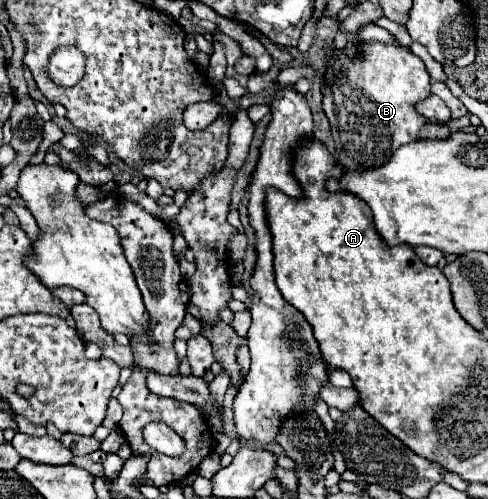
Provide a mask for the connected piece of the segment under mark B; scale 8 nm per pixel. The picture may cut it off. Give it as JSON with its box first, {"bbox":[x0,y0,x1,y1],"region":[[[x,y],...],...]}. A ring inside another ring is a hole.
{"bbox":[314,33,430,169],"region":[[[320,33],[314,43],[326,53],[326,65],[324,65],[324,89],[322,89],[322,107],[326,117],[330,119],[332,137],[336,143],[336,153],[344,169],[374,169],[384,165],[392,153],[412,143],[418,137],[418,131],[426,123],[422,115],[416,113],[414,105],[416,101],[430,95],[430,75],[422,63],[420,57],[416,57],[408,47],[402,47],[398,41],[380,43],[380,41],[360,41],[358,55],[350,61],[350,57],[334,47],[332,35]]]}

